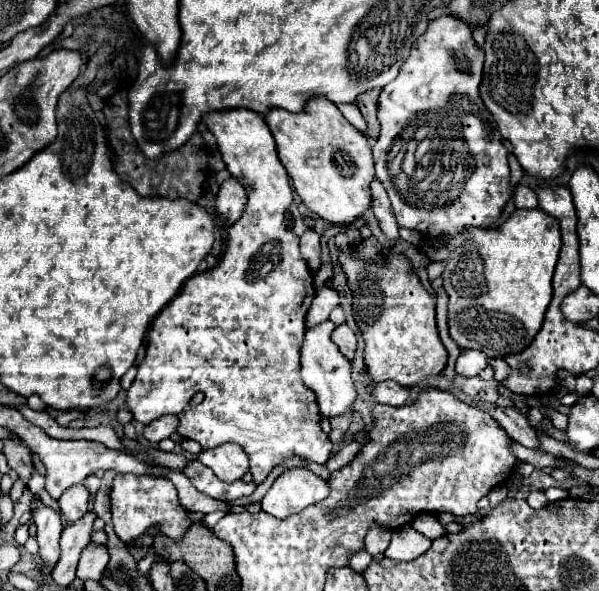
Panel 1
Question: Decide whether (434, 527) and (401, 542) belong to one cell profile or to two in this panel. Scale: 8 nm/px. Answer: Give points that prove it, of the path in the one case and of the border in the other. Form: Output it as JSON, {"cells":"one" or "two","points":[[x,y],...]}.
{"cells":"two","points":[[410,525],[417,532],[420,532],[432,541]]}

